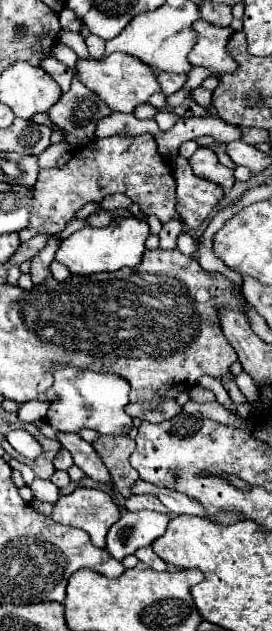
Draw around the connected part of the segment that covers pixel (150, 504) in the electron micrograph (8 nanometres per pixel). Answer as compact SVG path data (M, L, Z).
M131 495L125 503L125 507L129 511L141 511L141 509L151 509L157 513L165 513L169 515L169 509L155 497L155 495Z

